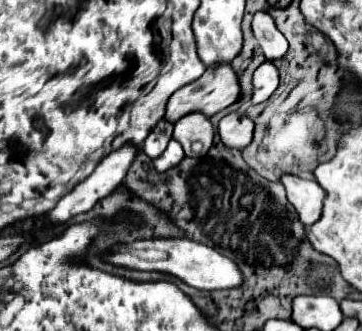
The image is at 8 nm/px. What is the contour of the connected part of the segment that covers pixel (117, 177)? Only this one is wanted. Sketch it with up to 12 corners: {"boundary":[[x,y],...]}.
{"boundary":[[139,147],[111,151],[47,219],[89,211],[125,179]]}

